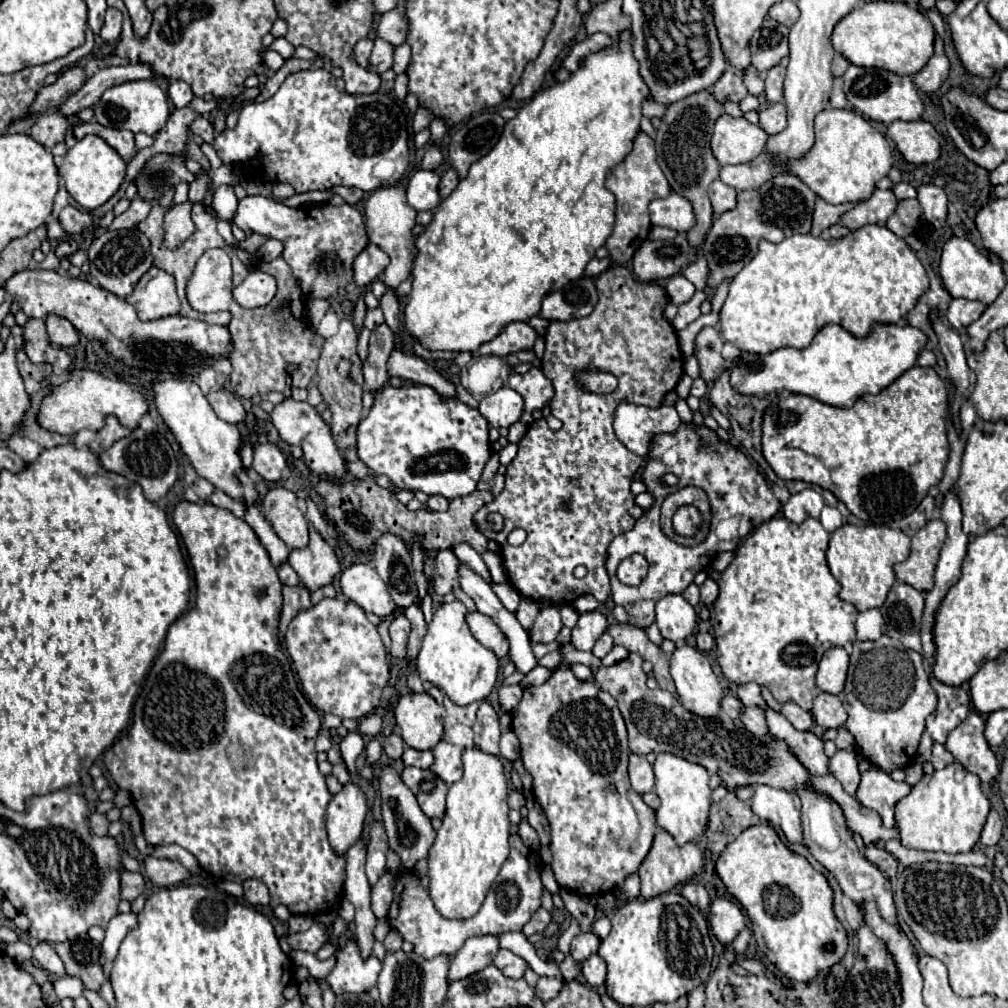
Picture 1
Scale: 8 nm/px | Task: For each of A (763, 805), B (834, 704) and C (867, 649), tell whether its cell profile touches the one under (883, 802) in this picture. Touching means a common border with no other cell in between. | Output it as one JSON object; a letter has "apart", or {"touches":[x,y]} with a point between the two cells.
{"A":"apart","B":"apart","C":{"touches":[881,769]}}

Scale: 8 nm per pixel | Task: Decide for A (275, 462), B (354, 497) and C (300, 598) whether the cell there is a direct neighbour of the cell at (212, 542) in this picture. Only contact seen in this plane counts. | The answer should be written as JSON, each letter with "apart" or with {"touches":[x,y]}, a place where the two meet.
{"A":"apart","B":"apart","C":{"touches":[280,613]}}

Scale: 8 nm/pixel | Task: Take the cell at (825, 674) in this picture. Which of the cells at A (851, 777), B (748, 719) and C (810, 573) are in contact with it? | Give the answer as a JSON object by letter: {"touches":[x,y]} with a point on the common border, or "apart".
{"A":"apart","B":"apart","C":{"touches":[819,663]}}

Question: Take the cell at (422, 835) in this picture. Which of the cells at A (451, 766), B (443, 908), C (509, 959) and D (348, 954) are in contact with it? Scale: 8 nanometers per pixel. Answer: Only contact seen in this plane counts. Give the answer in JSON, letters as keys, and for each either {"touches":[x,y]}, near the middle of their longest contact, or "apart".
{"A":"apart","B":{"touches":[432,844]},"C":"apart","D":"apart"}

